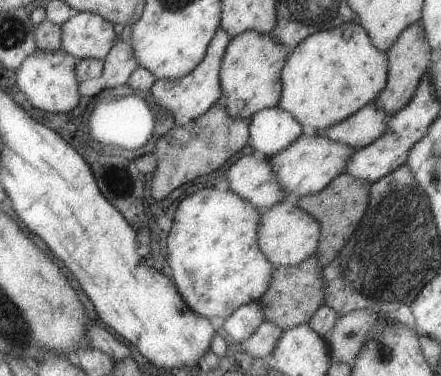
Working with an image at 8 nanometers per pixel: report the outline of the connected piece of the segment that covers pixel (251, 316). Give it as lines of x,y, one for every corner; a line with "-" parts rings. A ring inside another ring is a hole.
256,300
238,307
229,317
224,319
222,327
224,332
240,345
256,332
263,320
261,304

